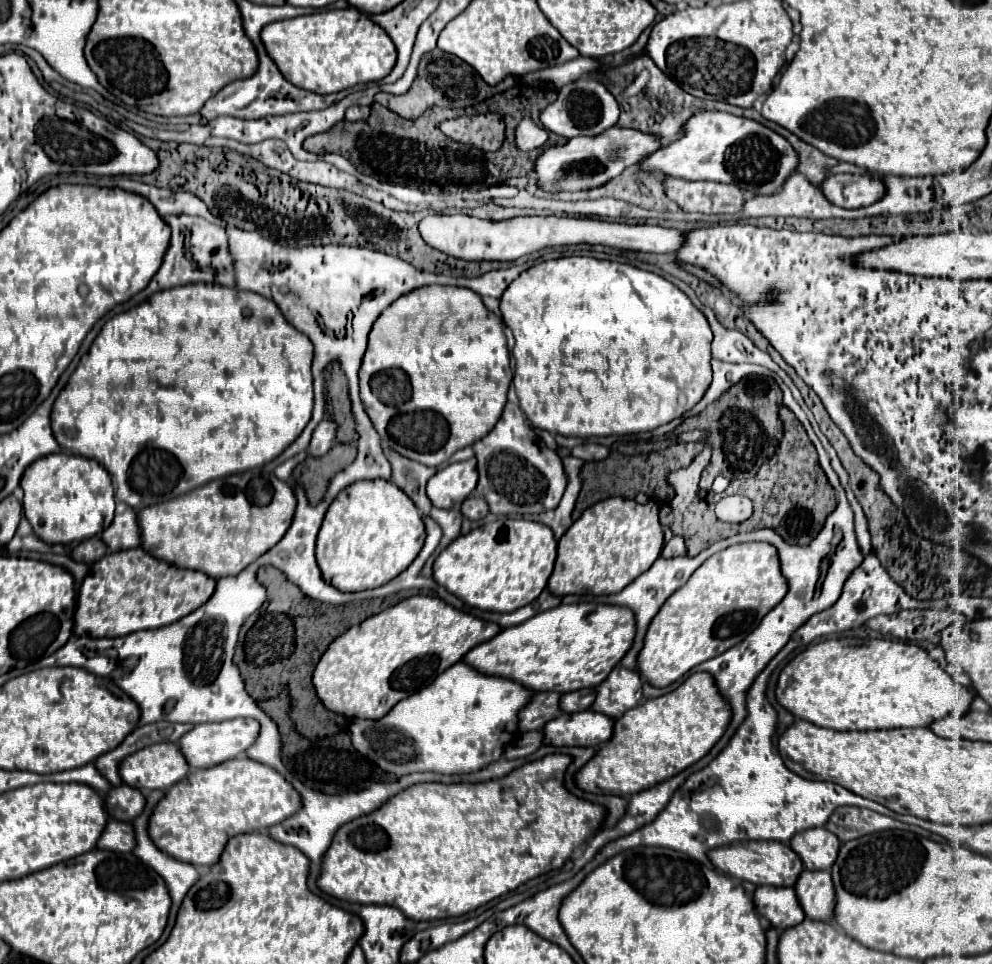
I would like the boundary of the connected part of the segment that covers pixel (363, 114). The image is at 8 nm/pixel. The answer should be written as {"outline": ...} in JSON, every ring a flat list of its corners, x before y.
{"outline":[[354,105,346,111,348,121,362,121,368,119,368,115,370,115,370,107,362,107,362,105]]}

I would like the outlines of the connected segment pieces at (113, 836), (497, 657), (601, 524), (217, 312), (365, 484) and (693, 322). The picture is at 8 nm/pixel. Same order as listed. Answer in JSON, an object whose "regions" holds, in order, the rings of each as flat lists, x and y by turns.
{"regions":[[[110,819,102,837,98,839,98,849,128,853,128,851,134,851,134,847,136,847,134,825]],[[574,603,574,605,560,605,550,611,542,611,532,619,502,629,490,641,474,647,464,661,482,673,494,673,502,677,516,679,524,687,534,691,556,691,556,693,570,693,584,687,598,687,606,675,624,659,628,649,634,643,636,619,628,607,618,605,602,605,602,603]],[[612,497,586,509,558,541,558,557,548,589,554,595,618,593,638,575,648,571,664,547,664,535,654,503,640,505,632,499]],[[190,283,174,287,170,291,158,291,136,309,116,314,107,321,96,341,92,343,88,355,82,357,70,383,62,389,62,393,54,403,52,431,60,447,66,447,76,455,98,461,116,479,118,485,116,497,134,507,136,511,142,511,150,505,164,503,178,495,184,495,194,487,202,487,202,483,208,483,212,479,222,479,254,467,262,467,272,459,276,459,290,443,294,443,294,439,302,433,306,423,310,421,310,411,314,407,312,371,310,371,312,351,314,349,310,339,300,331,296,331,294,327,290,327,290,323,282,317,274,301,258,293,238,291,210,283]],[[356,481,354,485,346,487,328,507,316,541,316,559,326,583,334,585,340,591,366,591,398,577,418,557,424,539,426,529,418,509,414,503,410,503,410,497,406,493,394,487,392,481]],[[562,257,550,259,540,265,530,267,524,271,500,297,500,311,504,323,512,329,516,339,514,345,514,359,516,359,516,373,514,373,514,387,520,399,522,411,526,413,528,421,550,433,570,435,570,437,608,437,608,435,634,435,642,431,652,431,672,419,682,417,698,399,706,393,706,387,712,383,712,369,710,369,710,343,712,331,706,317,692,305,692,301,670,281,660,275,636,269,632,265,622,265,614,261,598,261,592,257]]]}

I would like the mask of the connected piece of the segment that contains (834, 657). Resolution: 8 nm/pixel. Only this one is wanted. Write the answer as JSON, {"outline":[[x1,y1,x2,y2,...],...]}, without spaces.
{"outline":[[830,639,810,645,782,669,776,697,792,715,836,731,930,727,956,707,968,713,974,699,922,647,886,639]]}

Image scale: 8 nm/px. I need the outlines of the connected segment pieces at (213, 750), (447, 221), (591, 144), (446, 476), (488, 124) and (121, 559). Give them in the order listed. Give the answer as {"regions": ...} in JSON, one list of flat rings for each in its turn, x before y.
{"regions":[[[230,719,230,721,222,721,222,723,208,723,208,725,196,725,192,731,188,731,182,739,180,739,180,749,186,757,186,761,190,763,190,767,196,769,208,769,214,765,220,765,228,759,234,759,238,755,242,755,246,751,246,747,250,747,254,743,254,739,260,733,260,723,256,719]],[[428,215,420,221,420,233,422,239,434,247,440,249,452,257,458,259,490,259,490,261,514,261,522,255,534,253,544,247,556,247,556,245,574,245,574,243,600,243,610,245,618,249,632,249,632,251,644,251,644,253,678,253,680,245,686,243,686,233,678,229,666,229,656,225,624,225,624,223,606,223,598,219,566,219,566,217,516,217,506,221,484,221,468,215]],[[610,127,610,131,604,131,596,137,574,137,566,145,544,149,544,153,536,159,536,185,546,193,596,189,602,187,602,183,618,177,626,167,640,163,660,147,664,147,664,143,662,139,658,139,658,135,620,127]],[[466,459,460,463,452,463,446,469,438,471,430,477,426,493,436,507,450,509,460,505,476,487,478,483,478,469,476,459]],[[482,113,474,117,458,117,440,125,450,139,478,147,482,151,498,151,504,141,504,121,496,113]],[[142,547,106,553,90,567,78,591,74,633,80,637,122,637,140,629,158,629,194,613,212,597,216,581,202,571,174,567,146,555]]]}

